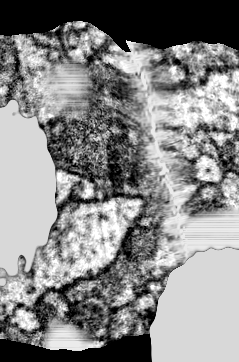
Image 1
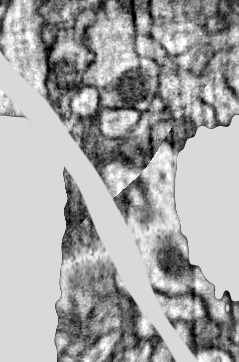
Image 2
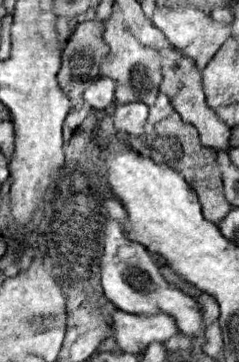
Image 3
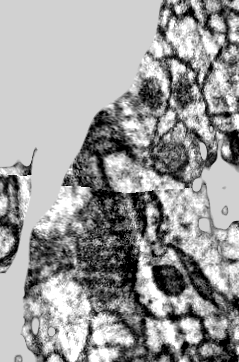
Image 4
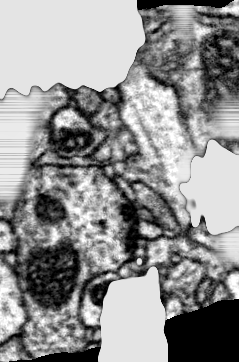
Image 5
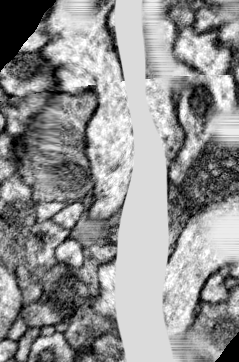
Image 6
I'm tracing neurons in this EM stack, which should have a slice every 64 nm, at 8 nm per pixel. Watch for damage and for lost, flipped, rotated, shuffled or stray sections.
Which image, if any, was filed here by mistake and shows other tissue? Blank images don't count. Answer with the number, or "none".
5

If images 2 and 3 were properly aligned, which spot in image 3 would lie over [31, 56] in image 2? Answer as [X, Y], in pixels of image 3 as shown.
[43, 47]

